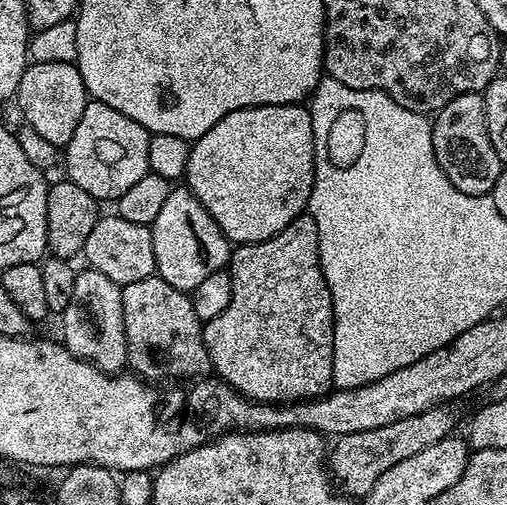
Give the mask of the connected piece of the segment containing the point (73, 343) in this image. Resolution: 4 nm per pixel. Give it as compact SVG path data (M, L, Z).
M91 269L77 270L70 305L66 305L62 312L64 346L79 359L85 359L99 371L109 373L123 372L129 366L120 289L121 284L110 281L106 273L98 273Z

